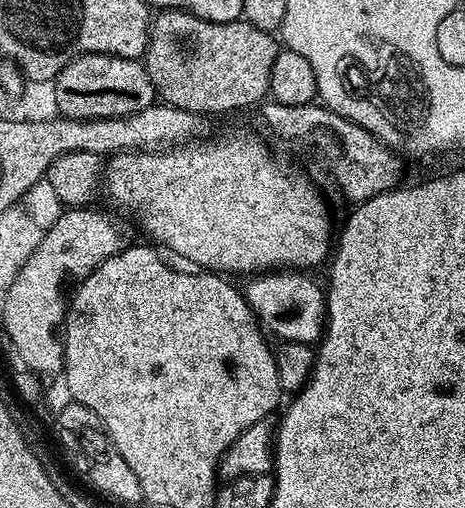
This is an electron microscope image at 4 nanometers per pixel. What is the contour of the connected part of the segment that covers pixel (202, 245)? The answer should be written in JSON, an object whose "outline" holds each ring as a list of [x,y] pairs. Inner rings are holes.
{"outline":[[[232,132],[220,140],[206,140],[198,138],[193,142],[177,145],[169,150],[135,150],[133,152],[120,152],[109,157],[104,168],[104,185],[110,200],[118,208],[138,217],[138,228],[147,236],[147,241],[167,248],[186,260],[191,260],[193,267],[215,274],[230,274],[226,272],[246,272],[245,274],[261,274],[274,269],[278,270],[314,270],[327,263],[332,252],[332,232],[330,236],[330,212],[326,209],[327,197],[313,183],[309,184],[302,176],[293,176],[285,172],[276,161],[270,157],[266,144],[260,137],[248,132],[238,134]]]}

